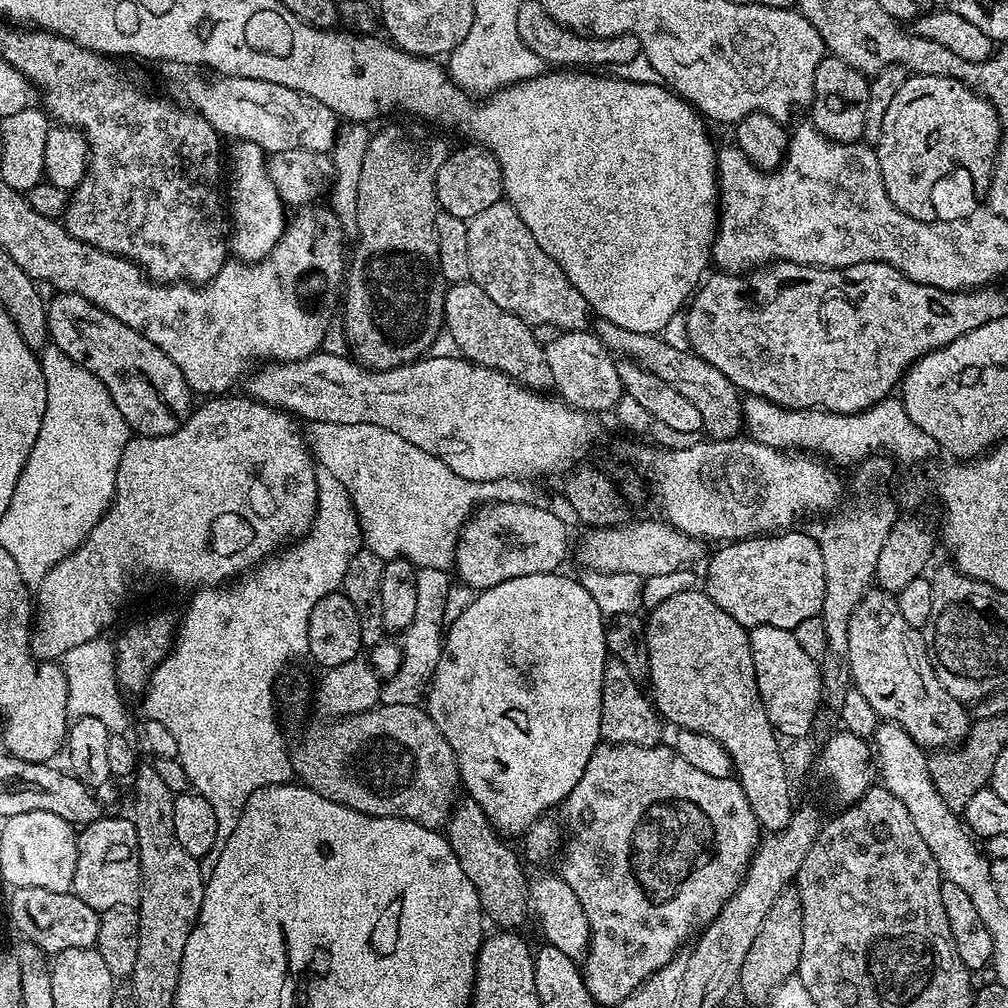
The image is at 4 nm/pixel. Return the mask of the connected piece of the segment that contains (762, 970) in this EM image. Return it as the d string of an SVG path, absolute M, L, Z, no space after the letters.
M785 890L778 894L774 905L766 914L754 946L750 946L750 954L746 954L746 962L742 962L742 970L738 981L738 992L741 992L752 1004L767 1005L772 993L782 982L791 979L799 969L802 952L802 902L800 894L795 890Z

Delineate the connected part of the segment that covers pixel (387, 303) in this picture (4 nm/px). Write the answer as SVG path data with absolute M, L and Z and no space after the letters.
M412 123L416 124L388 124L381 132L371 133L358 187L356 249L350 252L346 289L342 294L344 332L356 363L374 372L421 359L435 345L444 328L446 281L438 262L436 175L442 162L446 162L450 145L435 136L427 123Z

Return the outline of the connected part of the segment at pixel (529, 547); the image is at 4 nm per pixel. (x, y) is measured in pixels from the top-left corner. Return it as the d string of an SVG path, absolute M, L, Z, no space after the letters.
M506 502L486 504L469 516L456 543L454 572L472 590L493 588L510 578L557 571L568 552L569 525L558 522L548 508Z

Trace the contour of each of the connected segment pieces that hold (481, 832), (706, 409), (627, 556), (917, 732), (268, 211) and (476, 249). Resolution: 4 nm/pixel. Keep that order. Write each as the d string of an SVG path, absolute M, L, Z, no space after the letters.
M464 794L452 806L446 825L446 839L454 850L454 858L458 858L458 866L474 882L474 890L478 890L480 908L489 921L496 923L500 930L520 930L530 920L528 902L529 877L524 877L524 868L511 848L509 841L486 818L482 806L474 802L474 798Z
M596 316L590 324L591 331L596 333L597 338L608 347L609 352L617 357L628 356L633 361L647 366L658 377L662 378L682 398L690 398L694 406L698 406L698 414L702 414L704 423L703 431L714 440L735 440L741 435L744 423L744 400L741 393L710 362L706 362L695 352L691 350L678 350L675 346L670 346L659 335L656 334L638 334L634 330L622 330L614 326L606 318Z
M634 518L614 527L589 531L580 546L582 566L606 573L634 573L645 579L693 565L692 562L696 561L704 550L703 541L699 537L678 531L663 519L660 520Z
M872 586L858 602L848 623L847 660L848 672L852 675L851 683L866 697L866 701L878 717L904 727L914 742L925 750L943 750L955 746L968 735L970 719L968 720L968 712L964 709L967 707L952 697L946 686L942 686L942 682L938 682L938 674L936 667L932 665L930 644L925 633L910 626L910 622L902 618L902 610L898 608L893 593L885 592L879 586Z
M238 140L226 152L226 168L232 171L226 196L230 201L230 248L235 259L255 262L266 258L282 238L286 227L286 203L268 172L268 156L262 146L249 140Z
M502 198L469 220L466 239L470 245L471 283L482 286L502 310L530 325L550 322L566 332L579 332L589 327L590 309L586 298L578 294L558 262L538 246L534 234L526 230L526 222L518 218L518 210L514 210L507 199Z

